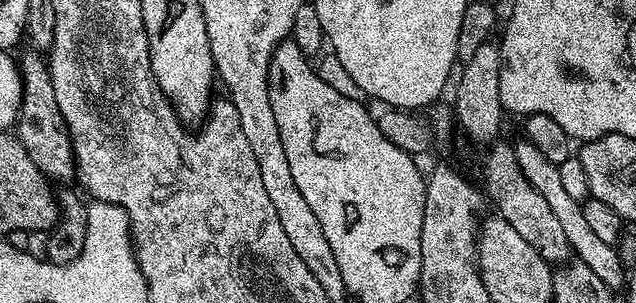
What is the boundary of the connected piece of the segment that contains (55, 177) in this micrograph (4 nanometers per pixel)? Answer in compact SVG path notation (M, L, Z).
M27 53L18 62L18 70L22 74L22 103L16 123L16 137L20 144L24 144L24 152L32 156L32 164L36 164L42 174L55 183L73 183L76 178L74 146L70 143L70 134L66 130L65 120L62 119L60 104L56 104L50 67L41 53Z

